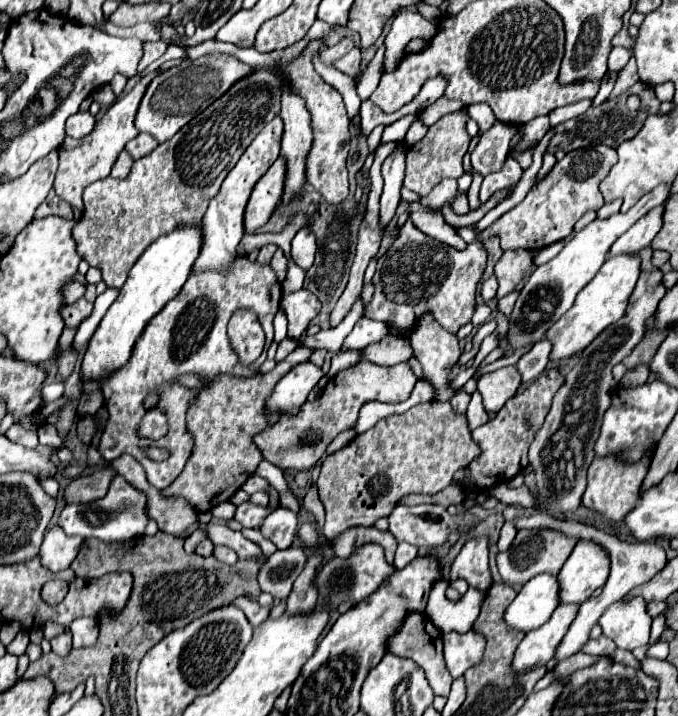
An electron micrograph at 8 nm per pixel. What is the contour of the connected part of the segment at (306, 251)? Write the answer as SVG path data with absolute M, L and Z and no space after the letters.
M301 228L295 238L291 240L291 256L295 260L297 266L301 266L303 270L307 270L313 264L315 258L315 234L309 228Z

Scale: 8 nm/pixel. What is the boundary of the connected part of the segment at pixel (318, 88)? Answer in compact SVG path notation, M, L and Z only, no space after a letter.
M311 40L303 52L303 56L295 62L289 62L281 68L283 76L289 76L291 84L293 84L293 92L297 92L299 96L305 96L307 108L313 116L313 148L309 152L309 160L307 160L307 180L323 194L325 200L333 200L333 202L341 202L345 200L347 194L347 168L345 168L345 160L349 156L349 144L351 144L351 134L349 134L349 118L347 118L347 110L343 104L341 94L325 84L321 80L321 76L313 70L311 64L311 56L315 50L321 50L323 42L319 40Z

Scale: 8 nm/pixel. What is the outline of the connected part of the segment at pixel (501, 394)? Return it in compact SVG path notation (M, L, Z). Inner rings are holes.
M507 366L501 370L495 370L491 374L485 374L479 378L477 390L483 396L483 404L487 412L499 412L499 408L505 406L505 402L517 394L521 388L521 374L515 366Z

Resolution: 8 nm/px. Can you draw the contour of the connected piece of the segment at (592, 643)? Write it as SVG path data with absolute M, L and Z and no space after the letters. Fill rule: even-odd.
M599 636L597 640L589 640L589 642L581 648L581 652L591 654L591 656L611 656L615 648L617 648L617 646L615 646L613 640L605 638L605 636Z

